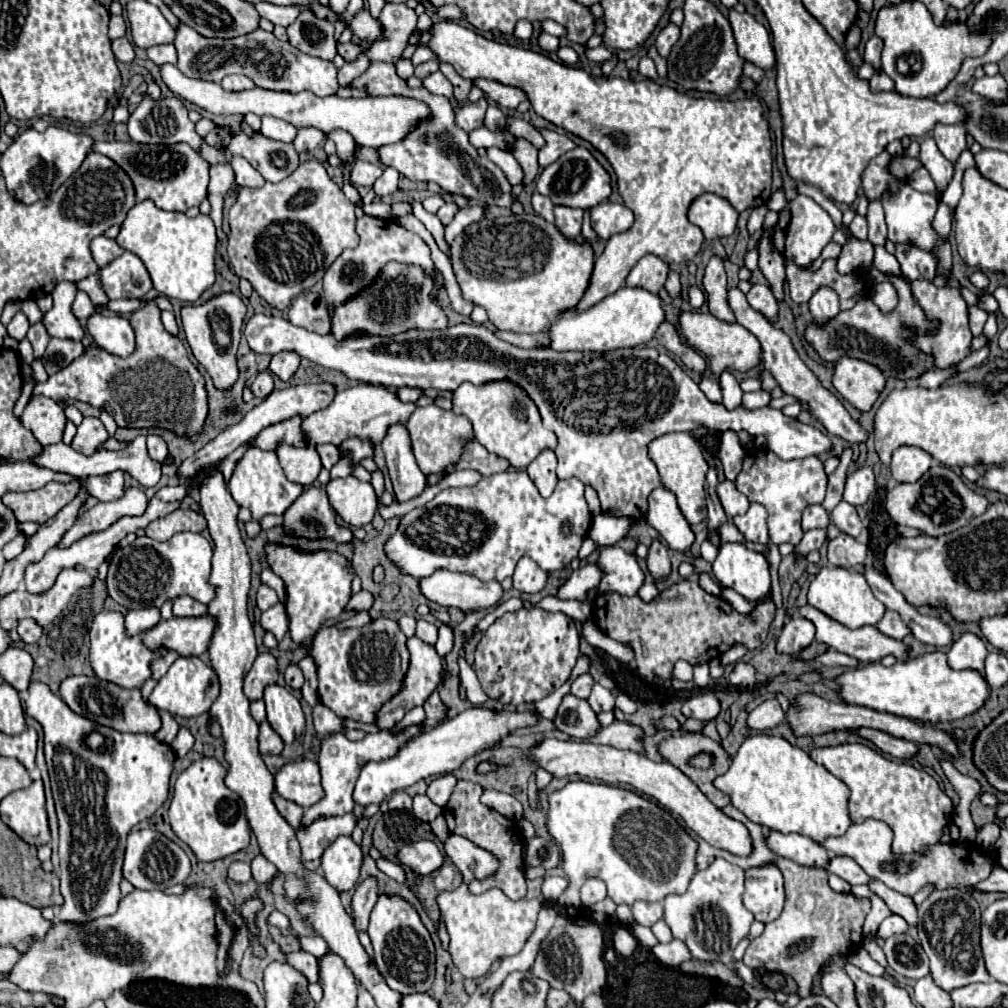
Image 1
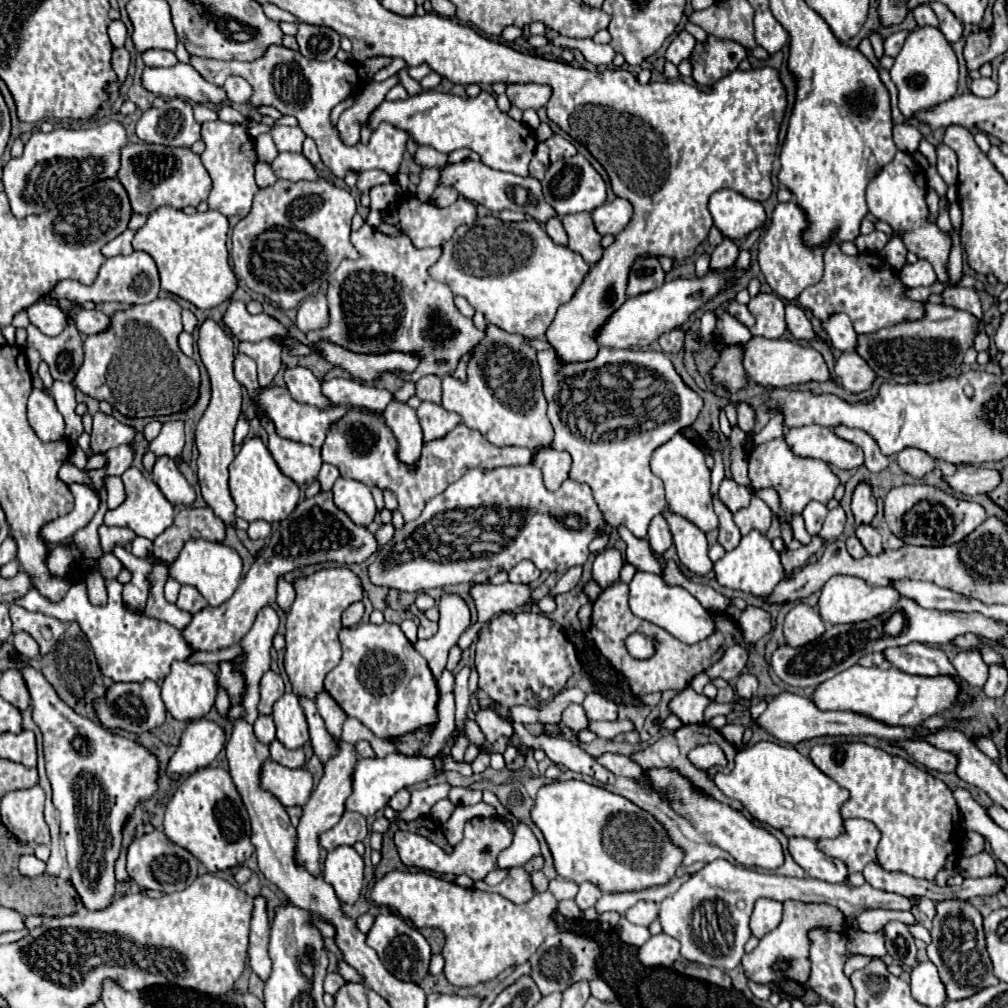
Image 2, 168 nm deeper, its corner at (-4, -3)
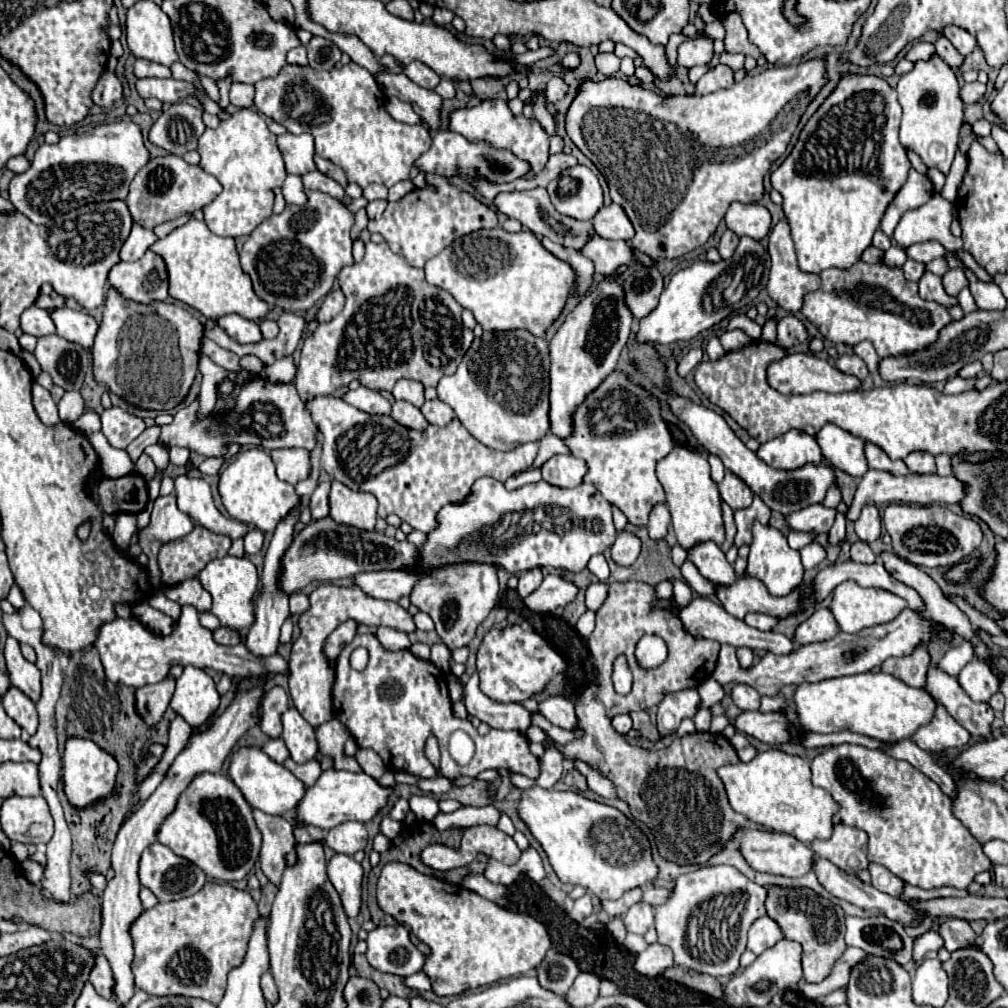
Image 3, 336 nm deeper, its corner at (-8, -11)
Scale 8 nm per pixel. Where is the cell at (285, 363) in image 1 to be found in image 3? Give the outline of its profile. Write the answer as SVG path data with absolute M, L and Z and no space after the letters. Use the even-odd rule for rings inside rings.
M318 396L312 402L308 402L306 408L312 414L312 420L318 424L320 432L324 434L322 468L330 474L330 478L346 484L350 490L362 490L374 494L378 500L380 518L386 520L388 514L396 514L402 522L408 522L414 530L426 534L432 532L432 528L436 528L436 512L440 512L444 504L462 504L468 498L468 492L472 492L472 484L478 478L490 476L494 480L506 482L514 472L526 470L538 454L536 442L520 444L518 448L508 452L488 448L480 444L460 424L458 418L454 418L446 426L428 424L426 430L412 430L412 428L404 428L402 424L396 424L392 416L370 416L366 412L360 412L358 408L350 406L348 402L336 396Z

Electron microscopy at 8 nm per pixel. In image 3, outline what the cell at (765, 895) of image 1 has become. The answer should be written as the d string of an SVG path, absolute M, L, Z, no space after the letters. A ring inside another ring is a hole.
M762 916L762 918L758 918L752 924L752 928L748 932L748 944L746 944L746 948L752 950L754 954L762 954L766 948L774 946L780 938L782 938L780 926L772 918Z

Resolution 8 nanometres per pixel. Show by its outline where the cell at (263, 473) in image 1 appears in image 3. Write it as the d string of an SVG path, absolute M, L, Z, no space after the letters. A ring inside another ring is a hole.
M244 448L240 450L230 464L220 472L218 492L228 514L240 522L252 524L262 532L274 532L276 524L296 506L298 498L294 494L294 486L278 480L274 472L274 462L268 450L262 448Z

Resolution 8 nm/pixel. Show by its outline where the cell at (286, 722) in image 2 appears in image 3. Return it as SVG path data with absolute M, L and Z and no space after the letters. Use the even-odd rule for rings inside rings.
M288 708L282 714L282 724L284 724L282 738L290 750L292 760L298 764L314 760L318 754L316 734L314 728L300 716L300 712L296 708Z

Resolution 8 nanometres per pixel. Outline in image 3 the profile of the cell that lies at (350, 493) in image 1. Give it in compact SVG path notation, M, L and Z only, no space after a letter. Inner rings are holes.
M332 480L330 518L338 524L348 524L360 530L374 530L376 524L376 498L368 492L354 492L338 480Z

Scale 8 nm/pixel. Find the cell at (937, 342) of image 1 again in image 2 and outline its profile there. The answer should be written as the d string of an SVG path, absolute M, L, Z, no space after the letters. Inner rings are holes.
M946 288L942 290L942 304L944 306L952 306L956 310L964 310L970 312L972 316L976 316L978 320L982 318L982 308L980 308L980 298L978 292L974 288Z

